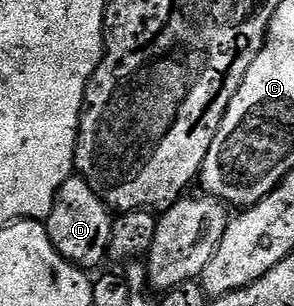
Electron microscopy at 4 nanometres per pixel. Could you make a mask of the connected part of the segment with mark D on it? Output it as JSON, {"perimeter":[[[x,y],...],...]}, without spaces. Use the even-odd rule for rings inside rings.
{"perimeter":[[[72,174],[60,186],[54,199],[54,209],[44,221],[48,234],[52,238],[52,246],[69,264],[77,268],[91,270],[101,269],[102,259],[107,259],[112,238],[114,216],[111,209],[98,197],[93,184],[87,182],[83,176]]]}

